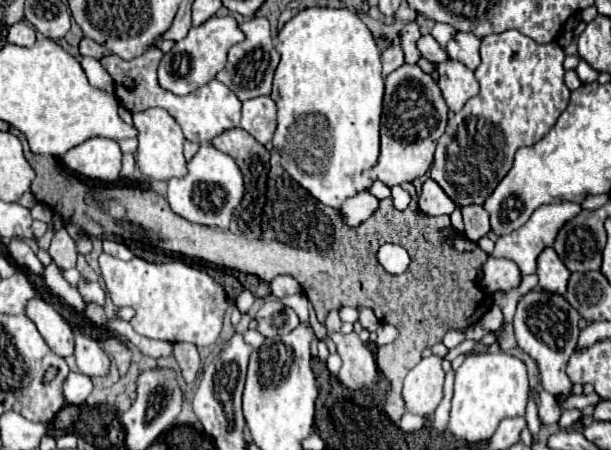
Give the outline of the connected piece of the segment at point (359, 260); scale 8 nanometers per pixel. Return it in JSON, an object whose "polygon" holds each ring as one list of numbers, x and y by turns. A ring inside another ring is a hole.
{"polygon":[[24,144,24,158,30,162,30,166,34,168,36,172,36,178,32,182,32,194,36,196,38,202,50,206,52,212,56,212,66,224,76,224,80,226,88,236,102,236,102,234,118,234,122,238,130,238,130,240,146,240,146,244,152,244,152,246,160,246,162,250,168,250,168,252,176,252,176,254,182,254,182,256,190,256,190,258,200,258,200,260,206,260,206,262,212,262,216,266,224,266,224,268,232,268,232,270,238,270,238,272,246,272,246,274,254,274,258,276,260,280,264,282,270,282,274,280,276,276,282,276,282,274,288,274,292,278,298,280,298,284,302,286,304,294,308,296,308,300,312,302,314,310,316,310,316,316,318,316,318,322,324,324,326,322,326,316,330,310,340,310,342,306,364,306,364,308,370,308,374,310,376,318,380,322,386,322,386,324,392,324,398,328,398,340,394,340,392,344,388,346,382,346,376,354,376,360,378,360,378,368,380,372,392,382,392,390,386,398,386,404,384,404,384,410,386,414,390,416,390,420,394,424,400,422,400,416,404,414,404,400,402,400,402,382,408,374,408,370,412,366,416,366,420,362,420,354,424,348,436,344,442,340,444,332,450,330,450,328,460,328,464,326,464,318,456,320,452,316,456,314,448,314,444,310,444,318,442,322,438,320,440,316,432,316,430,320,424,320,424,314,422,314,422,292,432,292,428,288,436,288,438,284,434,282,460,282,458,290,460,292,484,292,482,288,478,288,474,284,476,280,476,274,478,274,478,266,482,264,482,260,486,260,486,252,482,248,476,248,474,252,458,252,454,250,452,246,446,244,444,240,444,234,442,234,442,228,450,226,450,218,448,216,422,216,418,212,418,198,416,198,416,192,414,192,414,186,410,182,402,184,402,188,410,194,410,204,406,210,396,210,394,204,392,204,392,196,382,200,380,202,380,208,374,216,370,216,368,220,364,220,358,228,350,228,344,220,342,220,342,214,330,206,324,206,322,202,318,202,310,192,306,192,296,180,290,178,290,174,282,168,280,164,280,158,278,156,272,156,272,170,268,174,268,196,266,196,266,202,274,202,274,204,268,204,268,206,278,206,278,208,284,208,284,220,278,220,274,222,270,218,270,222,264,222,262,224,262,236,260,240,248,240,248,238,238,238,238,236,232,236,232,232,224,230,224,228,214,228,214,226,200,226,200,224,192,224,188,220,184,220,182,216,174,214,170,210,170,204,164,196,160,196,158,192,154,190,140,190,140,188,122,188,122,186,116,186,116,188,110,188,110,200,96,200,96,198,90,198,88,196,88,186,84,186,76,176,72,176,70,172,62,176,56,160,52,156,42,156,42,154,34,154,30,152,28,144],[388,232,390,232,390,242,394,244,400,244,408,250,412,262,410,262,410,268,400,274,400,276,392,276,388,274,376,260,376,252,380,248,382,242,386,242,388,238]]}

